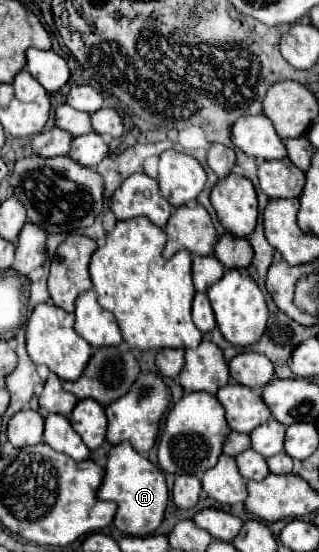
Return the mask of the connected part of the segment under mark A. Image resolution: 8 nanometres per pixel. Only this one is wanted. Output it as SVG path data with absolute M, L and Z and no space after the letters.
M128 442L116 444L108 452L106 462L106 474L102 480L102 486L96 494L100 500L114 500L116 502L116 514L114 514L114 526L128 534L128 536L148 536L152 534L162 518L168 504L168 486L164 480L164 474L158 466L154 466L148 458L136 454Z

